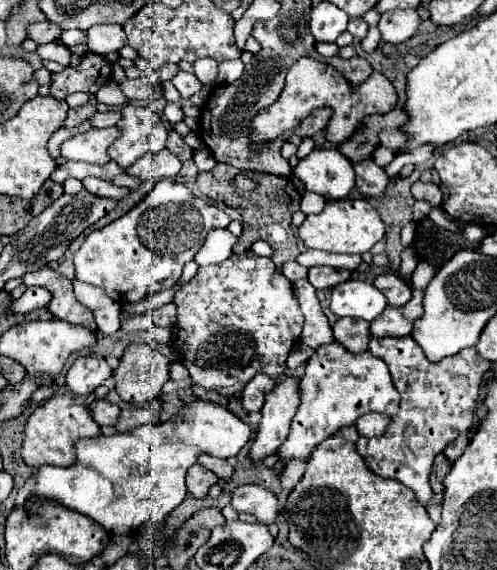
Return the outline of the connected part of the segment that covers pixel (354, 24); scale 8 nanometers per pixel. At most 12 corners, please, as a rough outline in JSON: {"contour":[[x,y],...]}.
{"contour":[[350,18],[348,32],[364,38],[368,24],[364,18]]}

